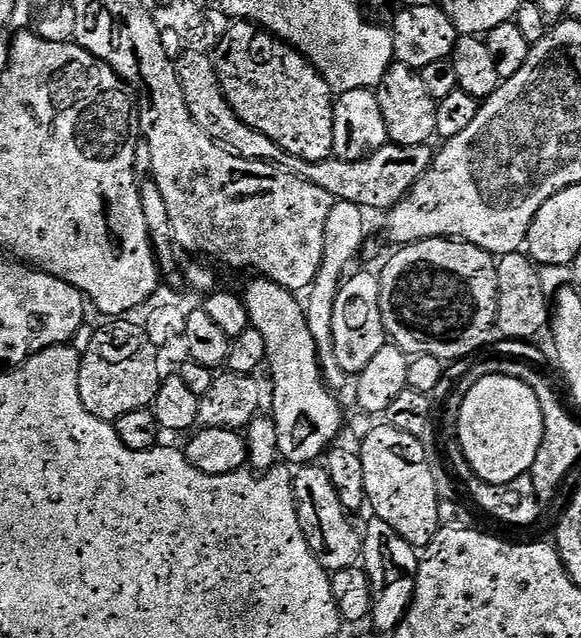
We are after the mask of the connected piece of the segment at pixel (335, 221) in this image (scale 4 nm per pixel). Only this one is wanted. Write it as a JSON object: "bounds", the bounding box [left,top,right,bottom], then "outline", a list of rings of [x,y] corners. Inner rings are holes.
{"bounds":[306,201,368,382],"outline":[[[335,201],[332,214],[329,215],[325,226],[327,251],[323,268],[319,272],[319,281],[321,282],[317,285],[319,292],[312,295],[310,302],[308,300],[306,304],[309,332],[312,335],[312,342],[314,342],[314,354],[320,362],[325,379],[330,382],[342,376],[337,361],[338,350],[334,336],[334,307],[337,305],[337,295],[332,292],[339,289],[340,282],[337,279],[345,272],[348,263],[357,256],[366,240],[368,216],[367,209],[363,208],[361,204]],[[328,289],[331,290],[331,294],[328,294]]]}

